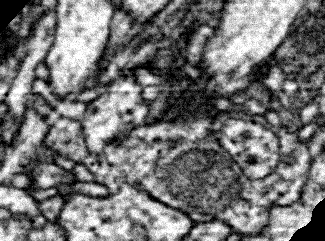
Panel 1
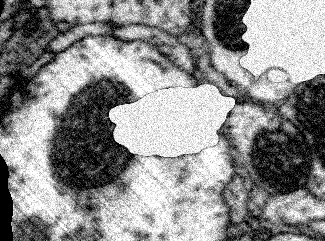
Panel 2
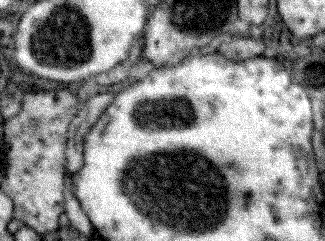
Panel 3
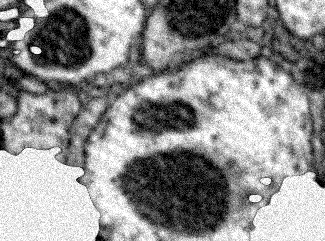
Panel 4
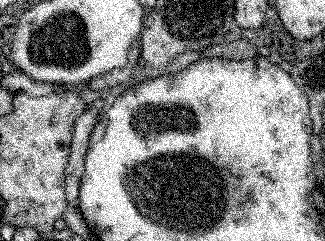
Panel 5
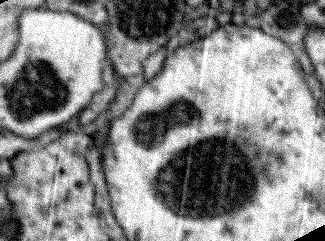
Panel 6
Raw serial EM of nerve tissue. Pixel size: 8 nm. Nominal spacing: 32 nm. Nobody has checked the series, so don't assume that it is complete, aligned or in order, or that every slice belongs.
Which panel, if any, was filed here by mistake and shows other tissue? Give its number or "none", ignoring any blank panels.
1

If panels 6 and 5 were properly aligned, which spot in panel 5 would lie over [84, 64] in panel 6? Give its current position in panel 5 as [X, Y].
[113, 37]

